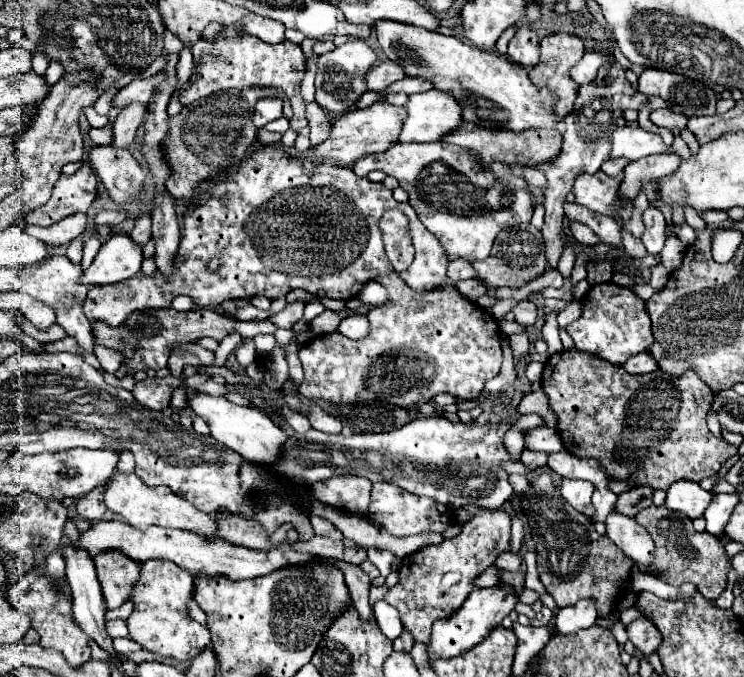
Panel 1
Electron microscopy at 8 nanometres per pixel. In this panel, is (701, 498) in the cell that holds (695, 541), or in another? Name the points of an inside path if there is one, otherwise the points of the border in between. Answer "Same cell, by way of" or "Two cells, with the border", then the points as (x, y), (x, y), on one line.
Two cells, with the border (665, 505), (667, 506), (668, 510), (671, 510), (675, 513), (686, 515), (688, 518), (693, 519)

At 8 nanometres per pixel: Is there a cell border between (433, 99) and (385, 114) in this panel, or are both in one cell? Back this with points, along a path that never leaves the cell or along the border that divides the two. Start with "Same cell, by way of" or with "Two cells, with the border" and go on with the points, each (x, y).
Two cells, with the border (396, 142), (396, 140), (398, 139), (399, 131), (402, 129), (403, 119), (406, 119), (407, 114), (406, 109), (403, 109), (403, 106)

